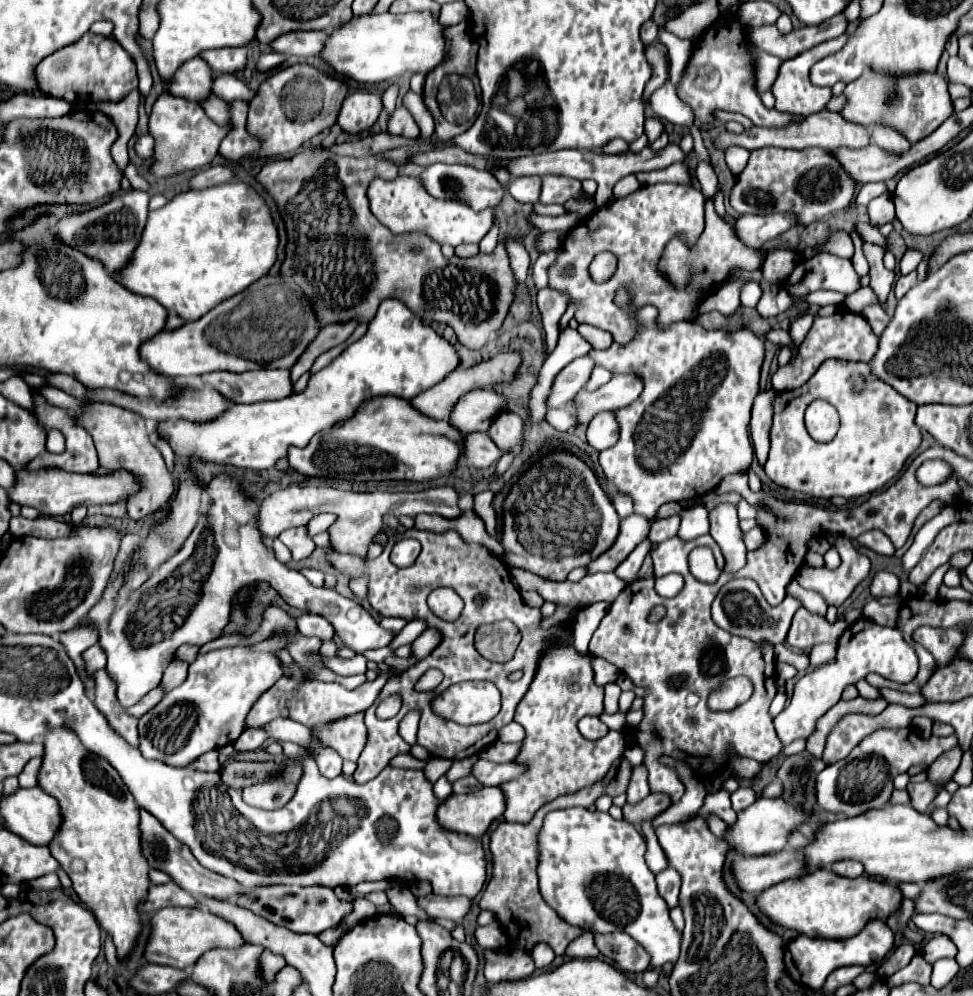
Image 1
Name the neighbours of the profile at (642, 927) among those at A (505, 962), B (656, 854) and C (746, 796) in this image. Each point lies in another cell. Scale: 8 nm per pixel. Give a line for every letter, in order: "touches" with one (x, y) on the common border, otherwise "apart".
A: touches (538, 863)
B: touches (645, 852)
C: apart

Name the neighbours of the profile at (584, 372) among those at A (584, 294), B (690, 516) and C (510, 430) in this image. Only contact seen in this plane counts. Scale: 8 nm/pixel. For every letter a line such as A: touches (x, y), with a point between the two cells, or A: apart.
A: apart
B: apart
C: apart

